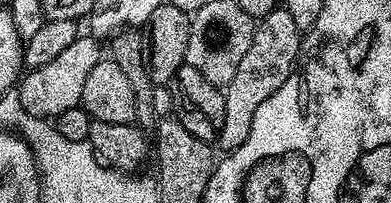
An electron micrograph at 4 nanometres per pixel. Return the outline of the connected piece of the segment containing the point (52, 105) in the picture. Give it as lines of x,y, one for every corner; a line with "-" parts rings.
79,36
76,40
72,40
72,44
68,44
68,48
60,52
60,56
56,56
56,60
44,64
44,68
30,70
17,83
16,93
20,104
32,116
47,120
58,118
60,112
68,112
68,108
80,106
84,80
88,80
88,72
96,68
96,64
103,56
104,46
99,39
93,36

